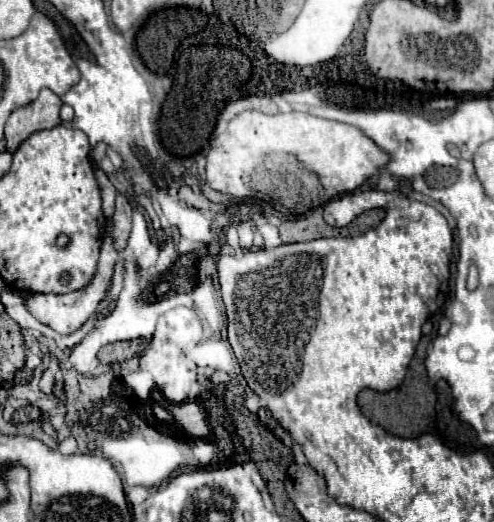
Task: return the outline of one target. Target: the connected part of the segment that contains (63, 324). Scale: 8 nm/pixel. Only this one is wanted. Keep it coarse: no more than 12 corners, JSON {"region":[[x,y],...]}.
{"region":[[102,242],[98,272],[70,294],[30,294],[28,312],[72,334],[104,300],[118,250]]}

